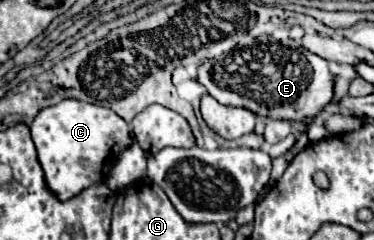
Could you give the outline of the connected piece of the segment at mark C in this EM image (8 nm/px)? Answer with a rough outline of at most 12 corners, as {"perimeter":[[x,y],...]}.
{"perimeter":[[64,99],[34,117],[48,187],[68,199],[130,145],[112,109]]}

